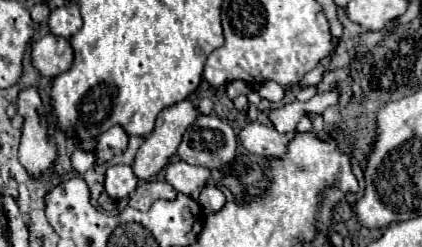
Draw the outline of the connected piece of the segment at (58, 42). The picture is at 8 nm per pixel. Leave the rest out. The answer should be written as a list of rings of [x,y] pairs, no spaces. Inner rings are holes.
[[[47,34],[45,38],[37,40],[31,50],[35,68],[45,78],[55,78],[71,68],[73,62],[73,50],[67,38],[59,38],[53,34]]]

